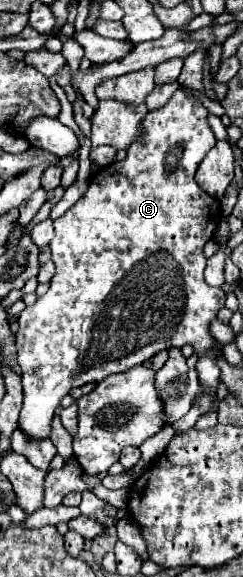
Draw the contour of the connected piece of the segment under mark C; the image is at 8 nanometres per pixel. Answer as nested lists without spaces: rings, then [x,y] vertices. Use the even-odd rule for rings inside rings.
[[[178,88],[174,92],[174,96],[158,110],[148,112],[148,116],[142,122],[144,126],[144,136],[142,140],[138,140],[134,146],[130,146],[130,152],[126,154],[126,158],[122,162],[114,162],[102,170],[98,170],[92,180],[88,190],[84,192],[84,196],[60,218],[54,220],[54,230],[56,236],[50,242],[50,250],[52,250],[52,260],[56,264],[56,274],[50,282],[50,290],[40,296],[36,300],[36,304],[26,306],[20,316],[18,316],[18,332],[16,332],[16,348],[18,348],[18,364],[22,368],[22,388],[24,388],[24,406],[20,410],[20,422],[18,428],[34,440],[44,440],[50,436],[50,422],[54,418],[54,410],[60,404],[60,400],[78,386],[84,386],[88,382],[100,382],[102,378],[110,376],[110,374],[118,374],[118,372],[126,372],[138,364],[142,364],[144,360],[152,358],[154,354],[158,354],[160,350],[168,350],[168,348],[180,348],[184,344],[192,344],[196,354],[204,354],[210,348],[214,348],[216,340],[210,336],[210,322],[216,318],[218,310],[224,308],[224,300],[226,294],[222,288],[210,288],[204,280],[204,268],[206,268],[206,258],[204,258],[204,244],[214,238],[214,232],[218,228],[220,222],[220,204],[216,198],[210,198],[210,194],[206,194],[194,180],[196,168],[202,162],[202,158],[206,156],[206,152],[216,144],[214,132],[208,126],[208,110],[202,106],[200,100],[196,100],[188,88]]]

